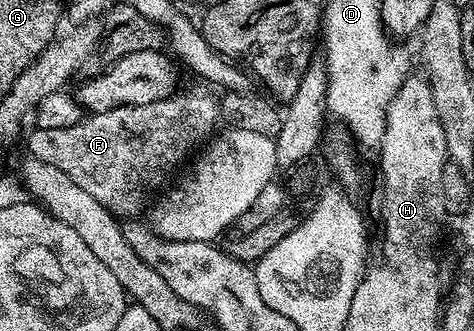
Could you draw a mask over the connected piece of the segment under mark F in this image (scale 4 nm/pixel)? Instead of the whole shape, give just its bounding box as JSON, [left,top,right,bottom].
[28,90,218,216]

